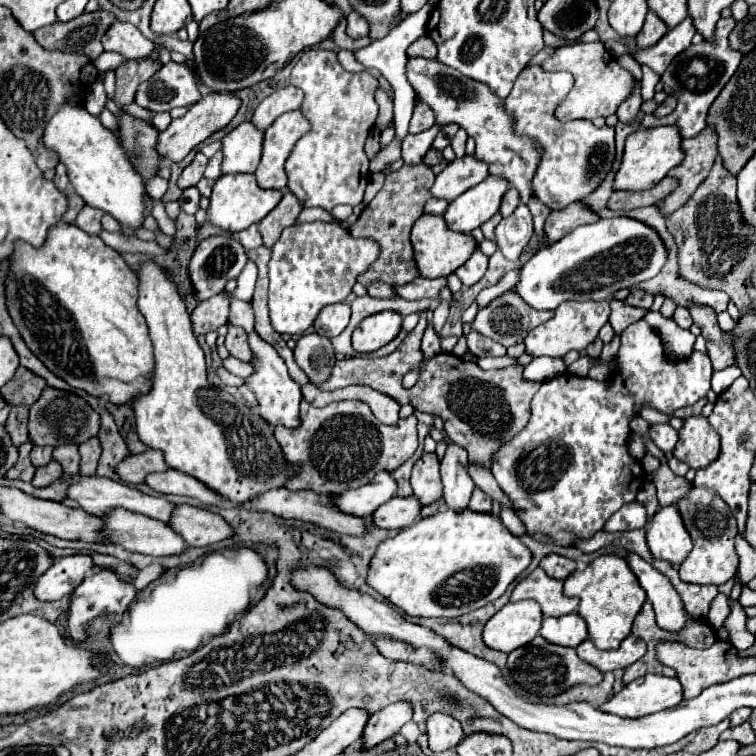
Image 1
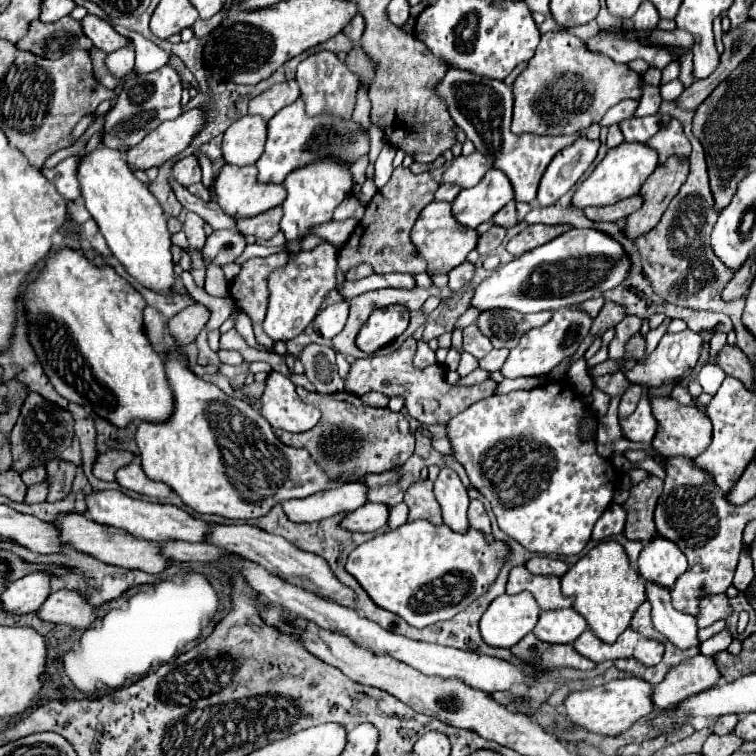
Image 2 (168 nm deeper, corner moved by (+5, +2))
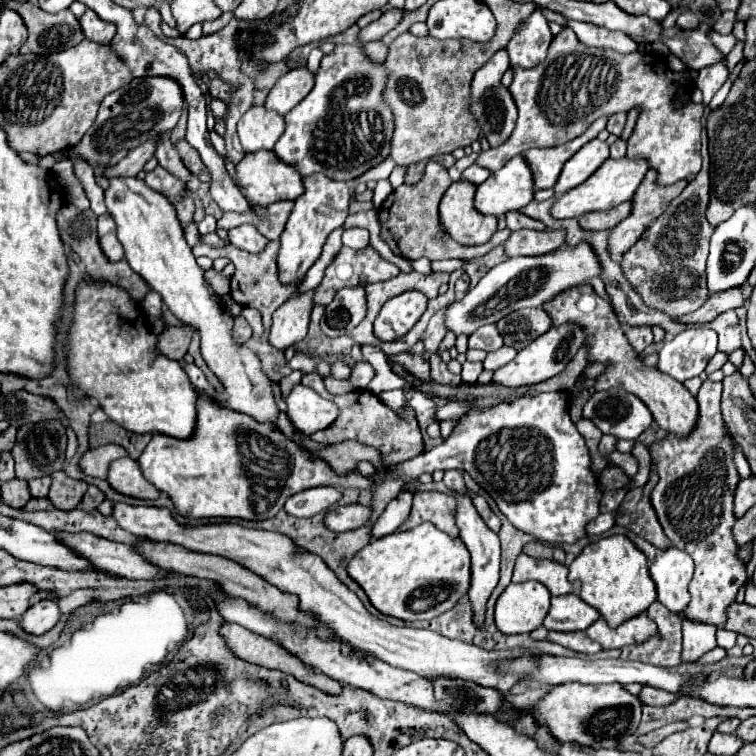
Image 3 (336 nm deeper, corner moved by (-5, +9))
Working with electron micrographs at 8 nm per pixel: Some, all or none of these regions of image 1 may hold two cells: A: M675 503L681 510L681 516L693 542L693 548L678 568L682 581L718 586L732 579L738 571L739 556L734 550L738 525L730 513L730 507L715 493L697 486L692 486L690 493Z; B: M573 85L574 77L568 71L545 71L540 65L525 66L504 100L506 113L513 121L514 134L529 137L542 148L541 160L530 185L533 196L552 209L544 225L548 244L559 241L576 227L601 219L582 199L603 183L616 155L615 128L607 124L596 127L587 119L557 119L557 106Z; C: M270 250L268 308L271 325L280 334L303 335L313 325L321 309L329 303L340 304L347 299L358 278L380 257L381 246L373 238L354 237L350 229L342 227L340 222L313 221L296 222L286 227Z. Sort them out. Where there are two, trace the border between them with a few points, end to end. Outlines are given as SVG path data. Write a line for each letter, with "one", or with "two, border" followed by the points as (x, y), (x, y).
A: one
B: two, border (581, 200), (571, 202), (563, 208), (552, 210)
C: one

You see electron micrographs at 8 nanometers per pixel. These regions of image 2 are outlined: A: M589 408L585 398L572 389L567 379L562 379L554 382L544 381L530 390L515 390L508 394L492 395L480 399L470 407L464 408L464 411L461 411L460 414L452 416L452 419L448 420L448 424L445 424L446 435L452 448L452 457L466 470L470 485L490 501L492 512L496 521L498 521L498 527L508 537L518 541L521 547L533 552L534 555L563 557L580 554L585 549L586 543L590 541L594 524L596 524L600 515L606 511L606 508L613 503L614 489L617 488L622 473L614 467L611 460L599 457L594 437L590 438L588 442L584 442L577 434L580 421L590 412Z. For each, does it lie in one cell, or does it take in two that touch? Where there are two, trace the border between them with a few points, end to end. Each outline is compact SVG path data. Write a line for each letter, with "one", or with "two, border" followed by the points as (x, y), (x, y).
A: one

